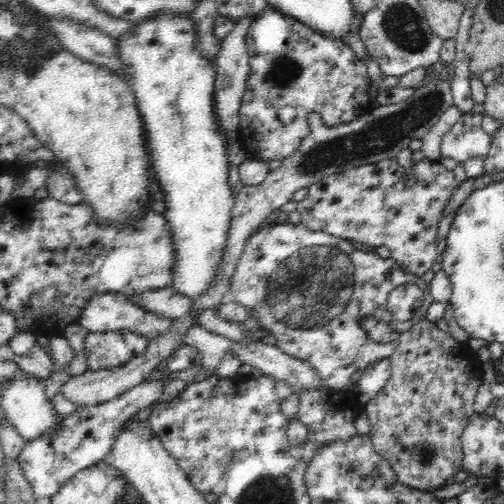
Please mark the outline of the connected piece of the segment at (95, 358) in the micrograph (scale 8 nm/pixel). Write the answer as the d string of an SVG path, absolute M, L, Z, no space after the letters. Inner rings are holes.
M94 332L86 336L85 357L87 368L93 371L113 369L127 363L134 355L143 353L147 340L143 336L136 336L133 332Z

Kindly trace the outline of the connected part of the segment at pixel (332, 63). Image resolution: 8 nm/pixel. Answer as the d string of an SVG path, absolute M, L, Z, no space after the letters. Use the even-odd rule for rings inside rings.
M269 3L266 4L264 12L260 12L251 23L252 46L247 50L250 65L249 76L237 110L238 138L248 158L260 159L267 163L288 158L309 135L311 131L309 117L312 114L320 114L322 122L328 128L332 128L344 122L358 120L360 116L373 110L374 106L369 96L372 82L368 77L366 67L342 39L316 31L293 17L280 13ZM282 106L292 106L296 109L297 114L292 123L286 125L278 119L276 112Z

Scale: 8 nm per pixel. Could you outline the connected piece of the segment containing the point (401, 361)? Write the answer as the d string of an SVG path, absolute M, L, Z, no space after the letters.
M426 319L421 320L418 324L414 324L410 330L400 334L399 344L395 348L395 351L389 356L391 364L391 375L386 383L386 386L371 398L365 405L364 410L367 413L367 417L370 422L369 436L375 450L392 466L395 471L398 481L402 484L407 484L411 488L417 489L423 492L434 492L446 486L456 474L461 471L462 468L462 444L461 436L463 430L469 424L469 418L474 414L475 396L478 390L478 385L483 380L483 367L482 364L474 357L476 352L472 351L468 343L458 344L450 337L450 335L438 329L436 323L430 322Z

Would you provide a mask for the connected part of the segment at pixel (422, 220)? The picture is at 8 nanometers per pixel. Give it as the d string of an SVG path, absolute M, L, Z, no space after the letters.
M423 157L412 166L417 176L417 183L411 189L404 189L404 167L398 164L397 158L380 159L366 163L358 168L326 176L308 186L308 196L300 202L301 222L311 230L324 231L332 236L346 239L358 246L386 246L391 258L410 273L422 276L424 272L438 266L440 246L435 242L440 215L450 193L458 186L451 170L446 169L439 160Z

